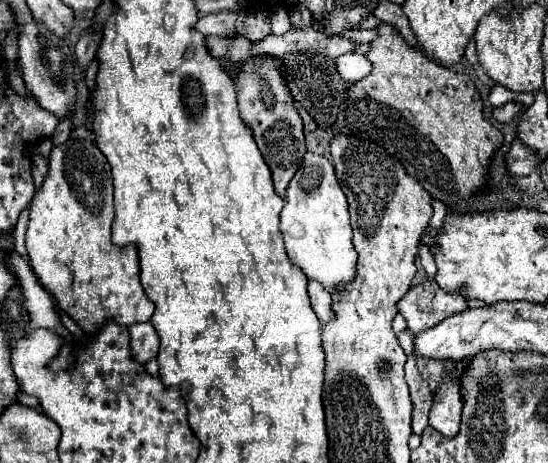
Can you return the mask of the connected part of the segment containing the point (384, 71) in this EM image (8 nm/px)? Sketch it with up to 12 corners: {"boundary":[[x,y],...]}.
{"boundary":[[390,24],[334,128],[382,144],[446,206],[502,134],[474,82]]}

